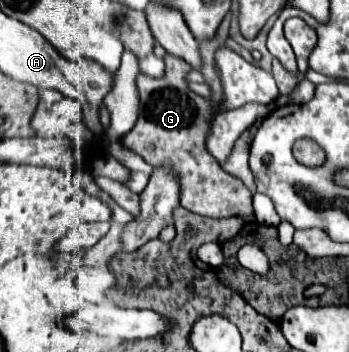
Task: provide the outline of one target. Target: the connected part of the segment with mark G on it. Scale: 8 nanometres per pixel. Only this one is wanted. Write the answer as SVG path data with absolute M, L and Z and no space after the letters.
M166 53L166 75L162 79L152 79L146 75L136 77L136 87L140 93L140 113L138 121L128 131L128 135L121 138L121 142L144 157L150 165L170 165L180 173L182 195L180 203L184 209L210 217L210 219L224 219L224 217L238 217L252 213L252 195L244 187L244 183L230 173L226 173L216 159L206 151L204 139L208 133L208 121L218 111L210 105L208 99L198 97L186 85L186 73L190 65Z

